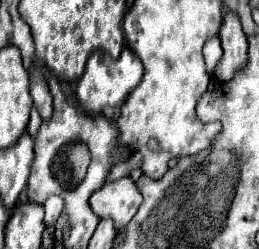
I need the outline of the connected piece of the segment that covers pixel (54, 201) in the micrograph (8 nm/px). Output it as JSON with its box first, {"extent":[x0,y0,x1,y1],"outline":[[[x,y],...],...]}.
{"extent":[44,196,64,228],"outline":[[[50,196],[50,198],[44,202],[44,210],[46,210],[44,224],[46,224],[46,228],[52,228],[52,226],[58,222],[58,218],[60,218],[60,214],[62,214],[62,210],[64,210],[64,200],[62,200],[60,196]]]}

